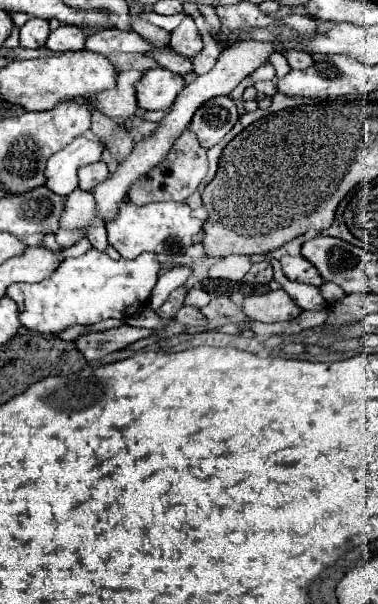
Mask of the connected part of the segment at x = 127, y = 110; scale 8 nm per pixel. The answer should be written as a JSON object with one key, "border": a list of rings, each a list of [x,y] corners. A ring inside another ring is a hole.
{"border":[[[126,70],[118,74],[118,84],[112,90],[96,94],[98,110],[110,118],[130,118],[136,114],[136,82],[142,78],[140,70]]]}

